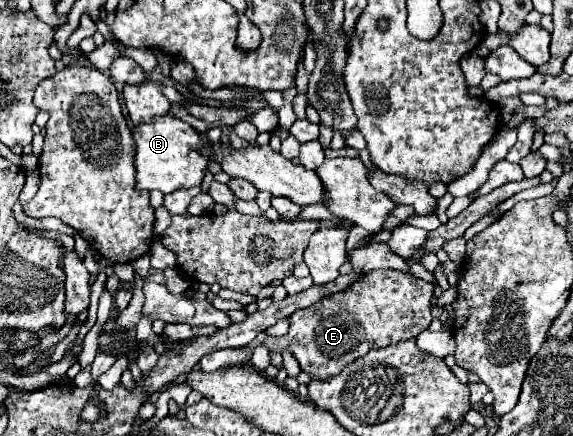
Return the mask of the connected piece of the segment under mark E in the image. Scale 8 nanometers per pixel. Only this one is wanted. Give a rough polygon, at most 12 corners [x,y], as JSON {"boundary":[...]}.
{"boundary":[[374,269],[248,343],[290,351],[310,377],[432,321],[434,283]]}

